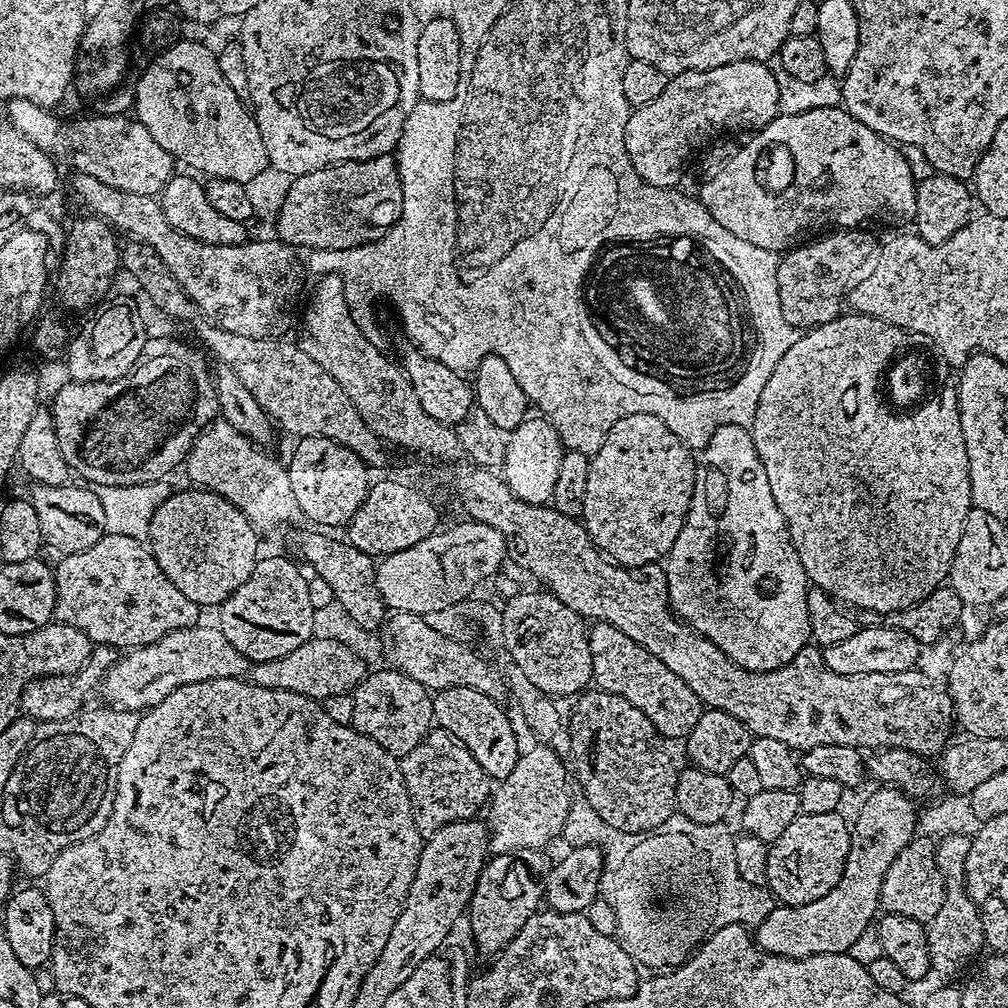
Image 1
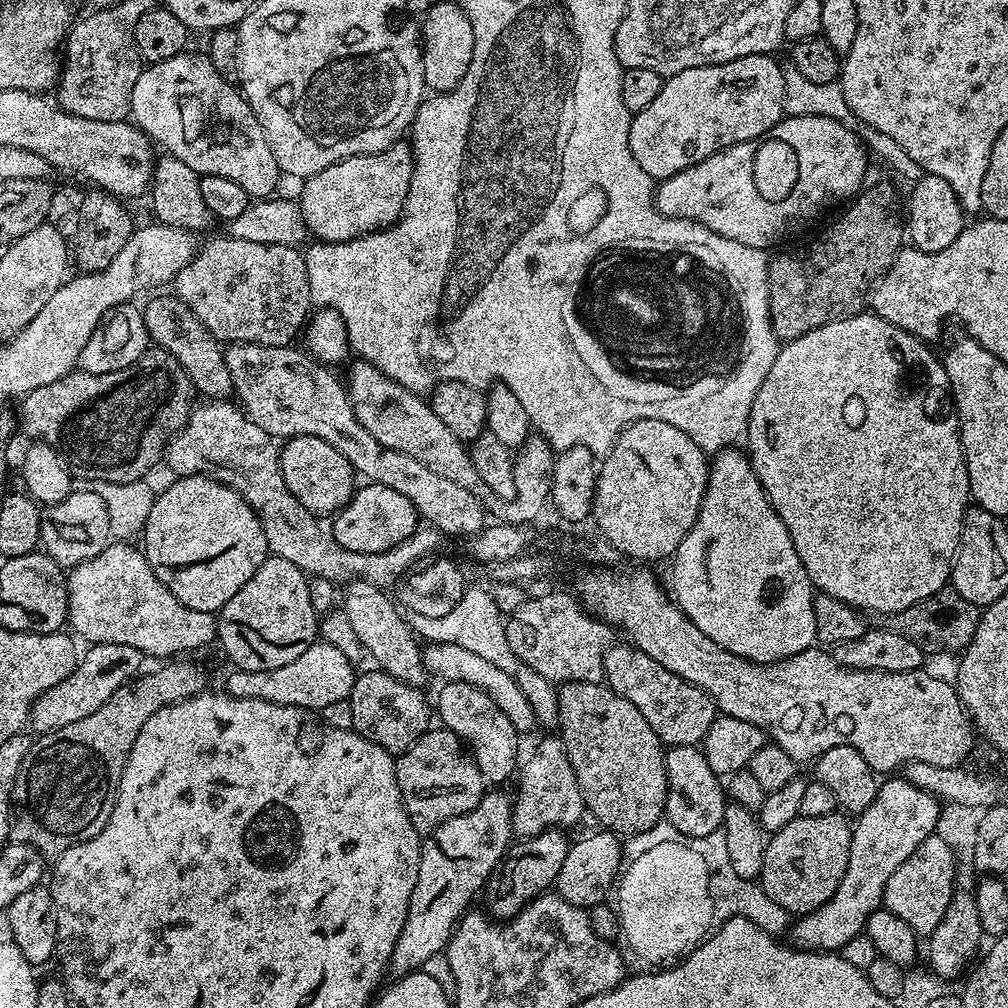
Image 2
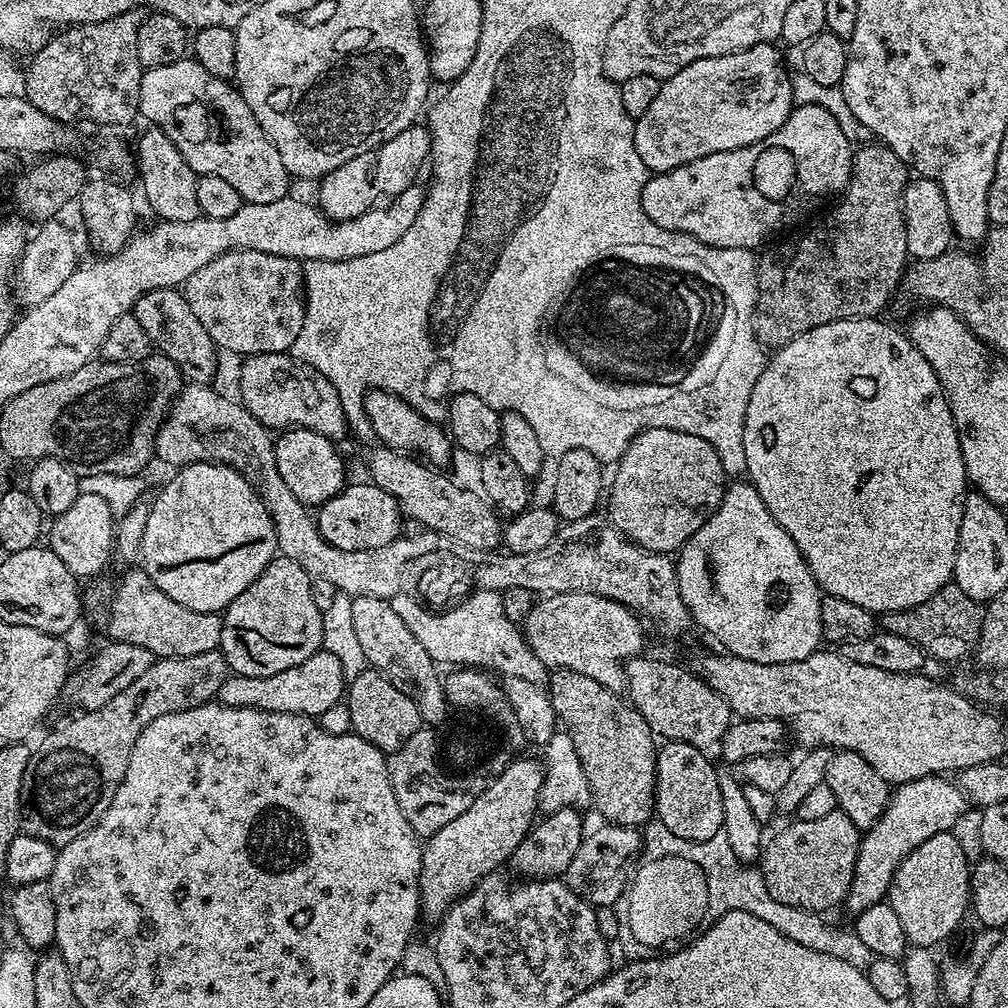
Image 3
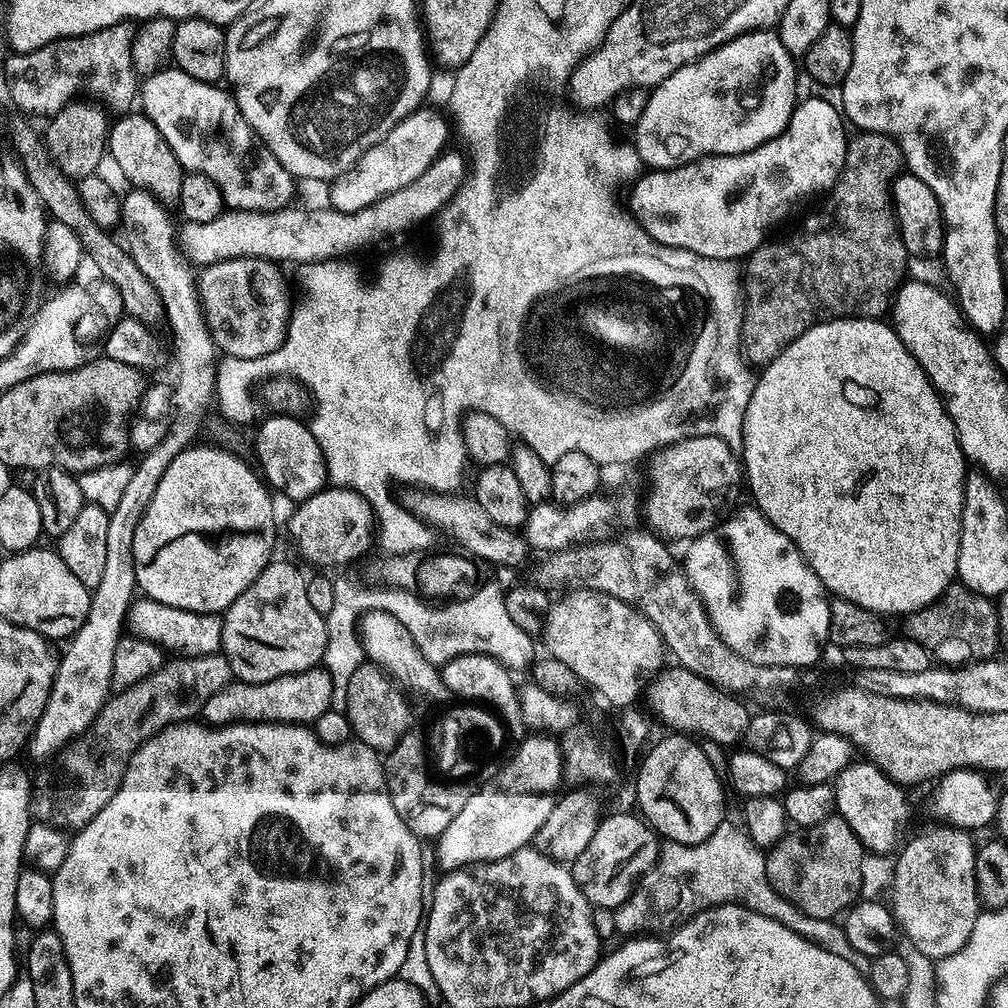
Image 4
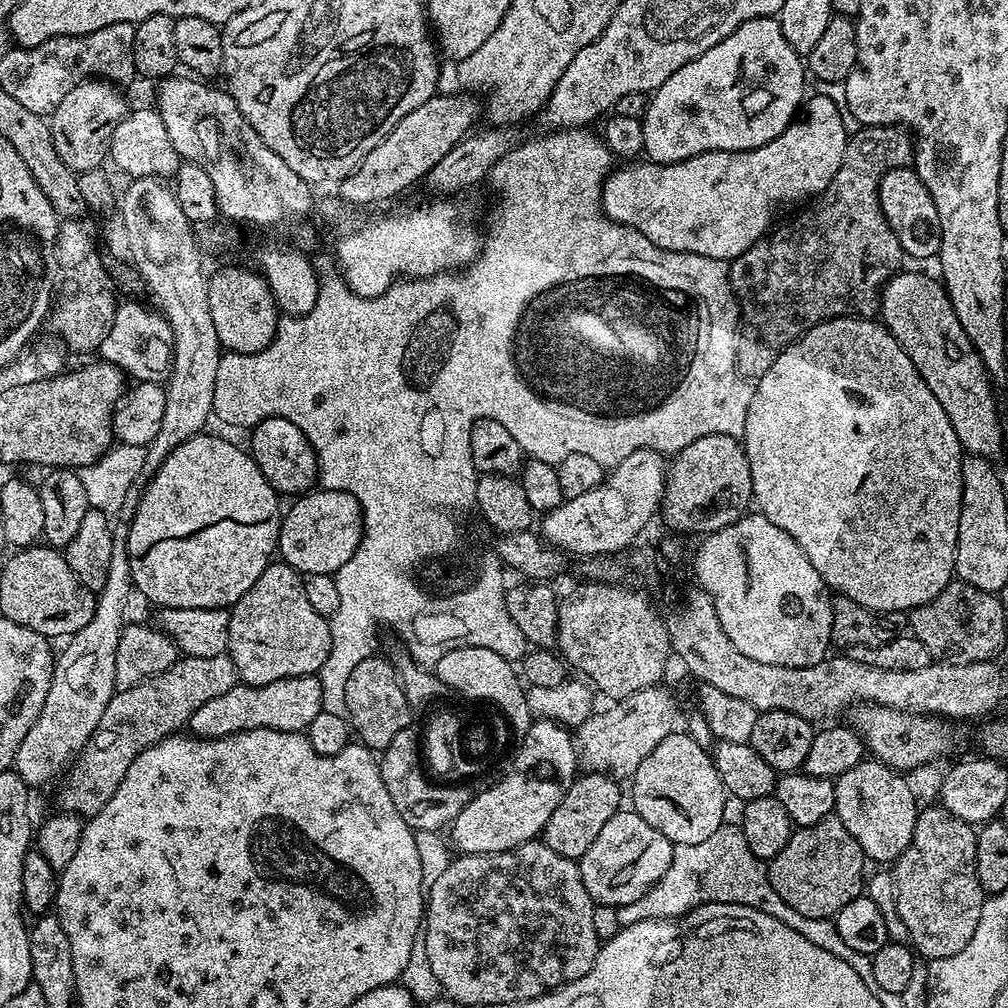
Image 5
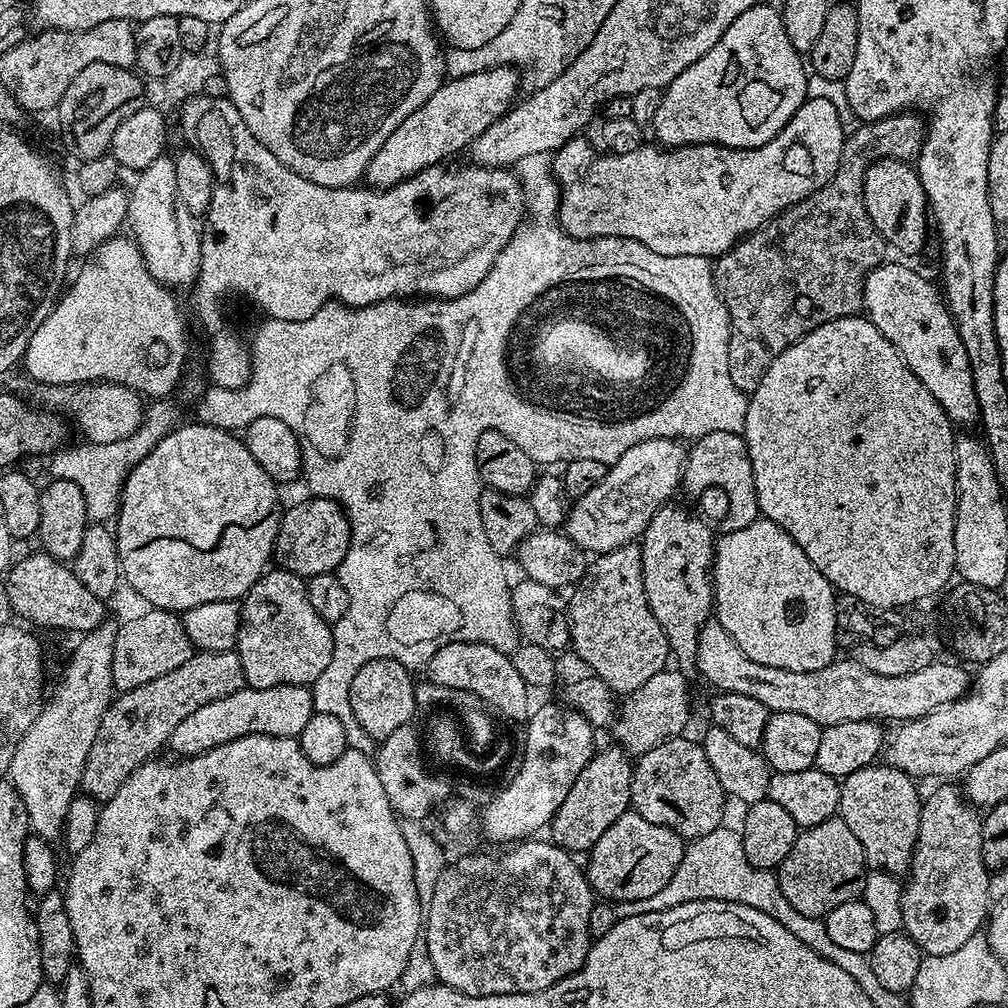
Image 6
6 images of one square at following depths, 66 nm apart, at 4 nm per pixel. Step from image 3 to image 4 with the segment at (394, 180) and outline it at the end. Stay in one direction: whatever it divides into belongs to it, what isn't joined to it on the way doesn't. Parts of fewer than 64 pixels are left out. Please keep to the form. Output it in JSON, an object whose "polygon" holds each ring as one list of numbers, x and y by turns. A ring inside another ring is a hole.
{"polygon":[[421,106,402,118,402,122,394,126,394,130,384,133,382,142,370,146,370,150,366,150,366,154,358,158,354,167,346,169,341,176,331,181,331,207,338,212,362,210,378,202,378,198,386,198,386,194,402,190,402,186,410,186,410,182,414,182,418,174,425,172,440,157,441,152,445,151,447,144,444,143,448,136,450,140,450,124,445,117,444,121,434,109,428,107]]}

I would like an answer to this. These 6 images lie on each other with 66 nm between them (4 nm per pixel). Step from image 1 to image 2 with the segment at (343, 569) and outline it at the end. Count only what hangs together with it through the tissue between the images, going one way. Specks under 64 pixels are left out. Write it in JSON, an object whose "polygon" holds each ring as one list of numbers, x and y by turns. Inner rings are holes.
{"polygon":[[350,580,347,581,345,590,342,592,342,602,344,598,344,612,348,624,352,627,352,635,356,637,359,647,364,648,372,655,372,660,379,671,390,674,394,678,398,678,407,684,414,684,417,686,423,685,423,680,426,680,426,669,422,659,422,648,418,643,417,637,414,635,411,628,408,627,408,621,402,615,401,609,388,597,389,593,383,588,374,586,365,580]]}

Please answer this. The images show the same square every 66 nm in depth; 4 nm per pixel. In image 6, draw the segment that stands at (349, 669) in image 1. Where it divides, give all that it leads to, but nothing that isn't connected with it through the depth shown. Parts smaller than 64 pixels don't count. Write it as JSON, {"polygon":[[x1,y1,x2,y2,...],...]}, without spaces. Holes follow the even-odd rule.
{"polygon":[[283,684,269,688,249,688,247,686,234,690,234,694,226,694,226,698,218,698,214,702,206,702,206,706,198,706,194,714,182,718,182,722,170,734,167,747,173,748,177,757,197,756,209,752,212,748,222,746,226,742,234,742,243,736,294,736,299,737,300,732,310,722,314,709,312,706,311,687,303,684]]}

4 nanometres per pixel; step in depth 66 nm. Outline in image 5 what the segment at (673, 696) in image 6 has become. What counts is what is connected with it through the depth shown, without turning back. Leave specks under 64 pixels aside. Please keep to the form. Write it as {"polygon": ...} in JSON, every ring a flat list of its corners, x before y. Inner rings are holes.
{"polygon":[[664,686,643,688,627,696,625,700,618,700,607,706,609,708,605,712,597,711,574,730,576,755,588,772,602,772,624,782,636,773,638,766,642,766,642,758,646,758,646,754,650,754,650,750,654,750,654,746,658,746,658,742,662,742,662,738,666,738,674,730,672,719,676,716,676,708]]}

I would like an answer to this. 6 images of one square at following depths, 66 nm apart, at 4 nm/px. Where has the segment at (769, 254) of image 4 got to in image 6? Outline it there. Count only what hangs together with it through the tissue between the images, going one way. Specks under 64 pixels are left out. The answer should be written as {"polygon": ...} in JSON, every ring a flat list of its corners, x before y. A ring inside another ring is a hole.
{"polygon":[[905,110,903,112,896,112,894,115,887,116,886,118,878,118,877,120,861,123,856,127,860,128,854,129,853,132,851,129,850,135,845,139,838,170,830,178,830,182,826,182,826,186,816,189,814,194,801,198,794,206,783,209,780,215,775,216,774,219,762,225,757,232,751,232,743,240,739,240,737,244,731,245,728,251,723,252,721,256,715,257,712,266,712,277,716,283,718,294,726,306,728,321,730,322,730,338,728,339,728,369,730,370,730,378,734,381,734,386,738,386,738,390,742,390,746,394,751,394,754,390,758,390,766,370,770,370,770,362,774,362,774,358,778,358,778,354,782,354,782,350,786,350,791,344,798,342,803,336,810,334,818,326,822,326,826,322,834,322,838,318,846,318,847,316,861,315,864,312,864,283,866,278,878,265,885,263,886,256,884,256,884,252,886,253,886,245,884,239,882,234,878,234,874,222,870,222,870,214,866,214,864,175,868,167,879,160,915,161,919,157,924,145,926,120,923,115,917,114,915,111]]}

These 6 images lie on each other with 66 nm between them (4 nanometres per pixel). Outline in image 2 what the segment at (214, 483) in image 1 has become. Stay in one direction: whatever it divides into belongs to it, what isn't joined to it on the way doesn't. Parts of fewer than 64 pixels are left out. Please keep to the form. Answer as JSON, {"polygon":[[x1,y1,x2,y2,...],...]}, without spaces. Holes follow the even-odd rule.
{"polygon":[[204,402,208,404,204,404,201,406,193,407,192,415,188,417,188,423,184,425,184,428,177,436,173,436,171,440,168,441,168,448,164,452,163,463,165,465,168,464,168,468,175,474,177,477,181,476,209,476,212,480,217,480,220,484,225,484,226,486,230,486,234,489,244,499,250,507,256,511,256,516,260,519,260,525,262,526,262,530,266,534,266,542,268,543,269,553,273,556,277,556,278,558,286,558,286,562,294,562,294,566,298,566,305,572,309,577,313,576,321,576,322,578,326,578,327,580,333,582,347,582,350,580,365,580,366,582,370,582,374,586,378,586,379,588,383,588,385,590,391,589,391,584,395,585,397,581,401,579,411,569,413,566,419,565,421,561,420,559,423,556,431,557,436,547,439,546,440,540,442,541,441,533,437,532,435,528,431,526,421,527,413,536,408,538,406,542,402,542,398,546,391,548,390,550,383,552,382,554,358,554,354,550,346,550,342,546,338,546,338,542,333,540,331,535,327,531,324,532,320,529,320,524,317,517,312,513,312,511,306,506,302,506,302,502,298,502,298,498,294,498,294,494,290,489,286,486,286,482,284,481,284,475,282,474,282,470,280,469,280,448,278,447,277,441,270,434,266,434,266,430,262,430,262,426,258,426,254,421,249,418,249,416,244,415,243,411,239,407,236,407,233,403,230,402]]}

